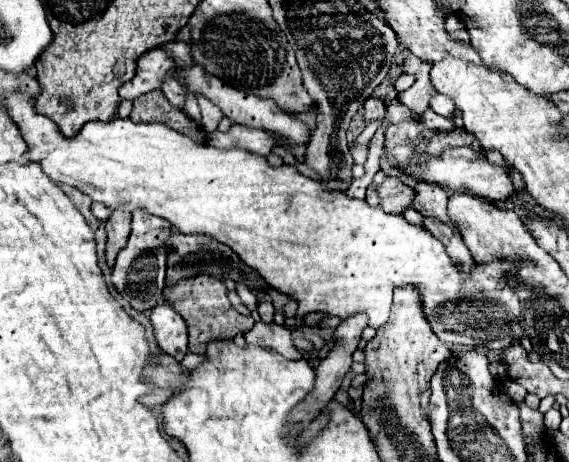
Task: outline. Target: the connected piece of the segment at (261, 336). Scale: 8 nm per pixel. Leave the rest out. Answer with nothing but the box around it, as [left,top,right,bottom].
[244,322,304,360]

